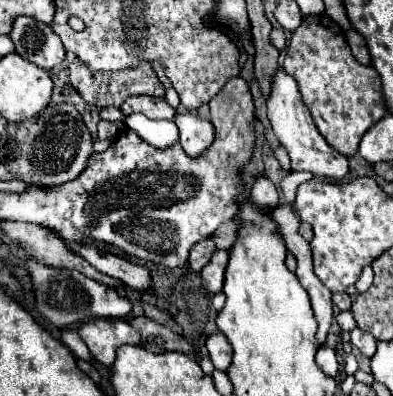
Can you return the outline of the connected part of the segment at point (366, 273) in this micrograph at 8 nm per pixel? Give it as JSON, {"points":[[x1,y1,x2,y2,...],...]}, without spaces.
{"points":[[364,267,362,273,360,273,360,277,358,277,358,281,356,281,356,289,358,289,358,293,364,293,364,291,372,285,372,279,374,279,372,269,370,269,370,267]]}

